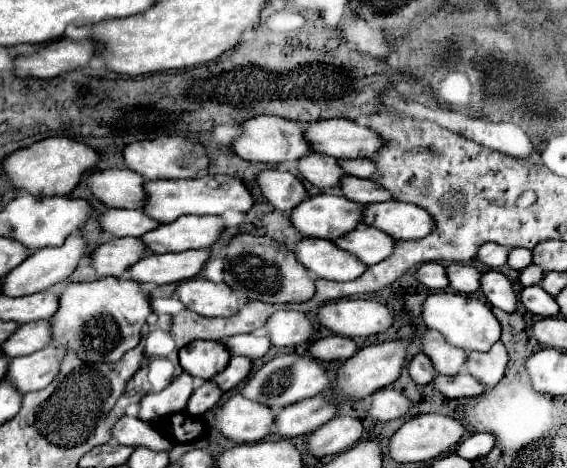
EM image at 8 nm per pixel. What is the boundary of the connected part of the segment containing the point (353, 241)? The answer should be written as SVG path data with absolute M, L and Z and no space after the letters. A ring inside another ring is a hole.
M357 227L355 231L339 237L335 243L339 249L349 251L365 265L375 265L387 259L393 251L393 239L375 227Z

